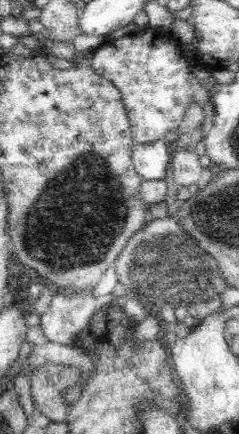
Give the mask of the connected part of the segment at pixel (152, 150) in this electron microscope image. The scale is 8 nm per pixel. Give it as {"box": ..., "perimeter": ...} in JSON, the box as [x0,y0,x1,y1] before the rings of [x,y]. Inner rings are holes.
{"box":[131,139,171,181],"perimeter":[[[164,139],[147,143],[133,143],[131,159],[143,181],[160,181],[167,174],[171,147]]]}

